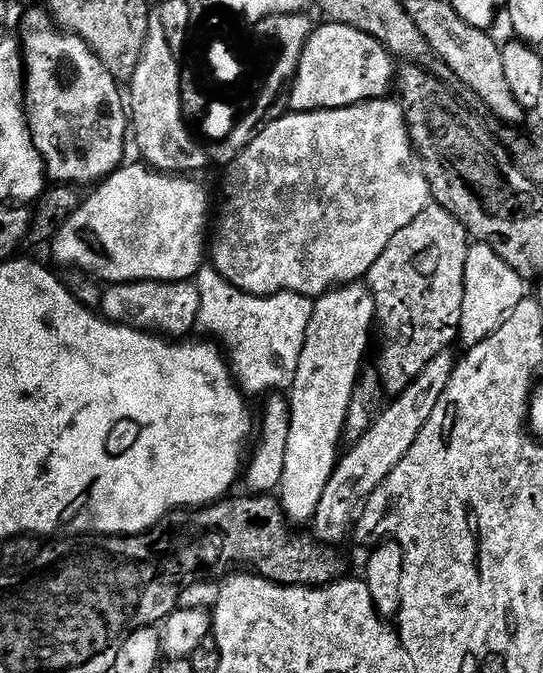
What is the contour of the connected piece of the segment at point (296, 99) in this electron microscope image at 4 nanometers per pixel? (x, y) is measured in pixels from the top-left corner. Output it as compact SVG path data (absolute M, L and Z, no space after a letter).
M324 22L321 28L313 27L304 43L290 80L287 103L292 112L322 112L325 108L349 108L387 97L394 84L392 64L393 57L370 34L354 26Z

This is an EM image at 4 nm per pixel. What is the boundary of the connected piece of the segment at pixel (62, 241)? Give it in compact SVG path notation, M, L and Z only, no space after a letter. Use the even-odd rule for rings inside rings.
M130 164L117 168L95 185L92 191L96 192L83 197L80 209L56 236L57 262L69 264L72 268L88 268L94 279L105 280L103 283L108 286L139 284L145 280L161 280L167 284L175 280L192 280L206 260L206 233L210 228L207 190L196 180L187 180L184 176L163 176L140 164Z

